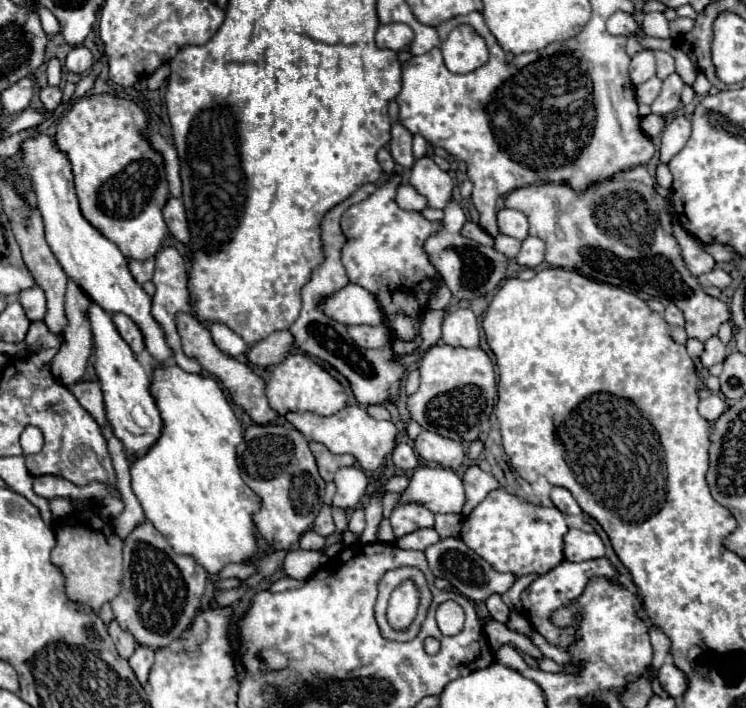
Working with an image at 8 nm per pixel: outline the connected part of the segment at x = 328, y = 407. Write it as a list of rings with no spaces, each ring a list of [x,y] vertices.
[[[291,353],[283,363],[275,365],[271,379],[267,381],[267,399],[269,405],[285,415],[287,411],[311,411],[317,415],[335,415],[347,405],[347,393],[343,385],[327,373],[321,365],[311,361],[309,355],[305,353]]]

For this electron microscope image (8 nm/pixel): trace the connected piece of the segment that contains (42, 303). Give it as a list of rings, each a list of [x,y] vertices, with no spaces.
[[[31,287],[25,291],[19,291],[19,303],[23,305],[23,309],[31,321],[39,321],[45,317],[47,301],[45,301],[45,293],[41,287]]]

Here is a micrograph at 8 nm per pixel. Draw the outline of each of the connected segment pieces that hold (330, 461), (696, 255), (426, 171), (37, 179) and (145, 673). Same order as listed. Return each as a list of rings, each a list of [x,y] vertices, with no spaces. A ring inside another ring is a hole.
[[[309,443],[311,445],[311,453],[317,461],[317,467],[319,467],[319,473],[325,481],[333,481],[333,475],[337,469],[341,467],[351,467],[355,465],[355,459],[353,455],[333,455],[325,445],[321,443]]]
[[[675,225],[675,227],[673,227],[673,233],[675,233],[675,239],[677,239],[679,247],[681,247],[683,259],[685,259],[685,263],[687,263],[689,271],[691,271],[695,277],[701,275],[701,273],[707,273],[707,271],[715,269],[715,265],[717,265],[715,259],[713,259],[709,253],[705,253],[703,249],[699,249],[697,243],[687,235],[687,231],[685,231],[681,225]]]
[[[431,157],[417,159],[409,177],[409,185],[427,199],[427,207],[445,209],[451,201],[453,179],[441,171]]]
[[[37,133],[21,143],[23,163],[27,165],[27,173],[31,177],[31,185],[37,197],[37,209],[41,211],[45,225],[45,239],[57,257],[59,265],[67,273],[71,281],[75,281],[93,303],[103,307],[107,313],[125,313],[129,315],[145,337],[145,347],[151,357],[165,365],[173,359],[173,349],[167,345],[165,333],[161,325],[151,315],[151,297],[141,289],[141,285],[133,279],[127,259],[121,255],[119,247],[105,239],[83,215],[77,203],[73,171],[67,155],[57,149],[53,137],[45,133]]]
[[[141,645],[135,647],[135,653],[129,659],[129,665],[131,665],[131,669],[137,675],[137,679],[139,679],[141,685],[147,685],[153,661],[155,661],[155,653],[149,647],[141,647]]]

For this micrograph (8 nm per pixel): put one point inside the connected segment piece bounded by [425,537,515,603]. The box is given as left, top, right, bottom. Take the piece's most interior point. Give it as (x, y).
(451, 559)

